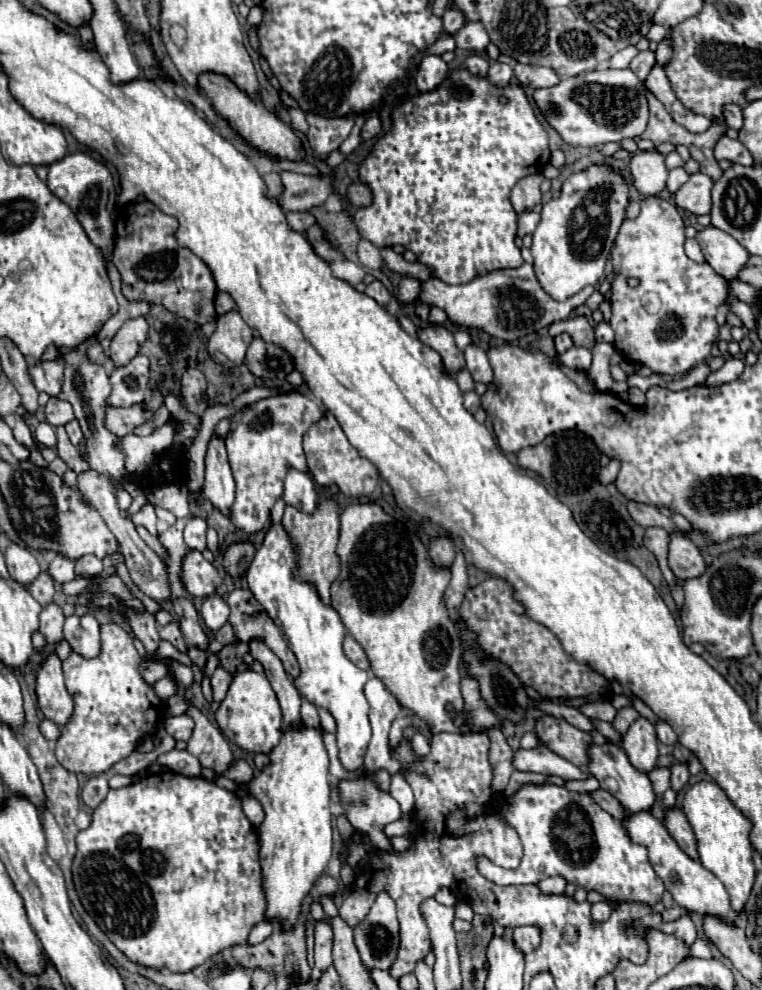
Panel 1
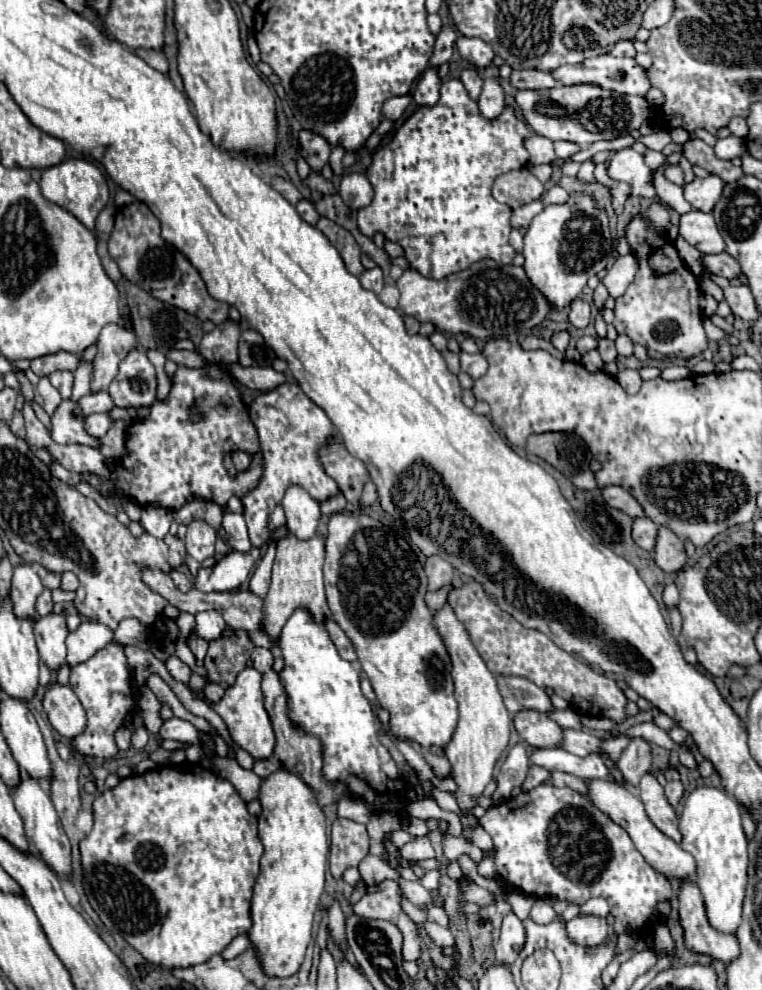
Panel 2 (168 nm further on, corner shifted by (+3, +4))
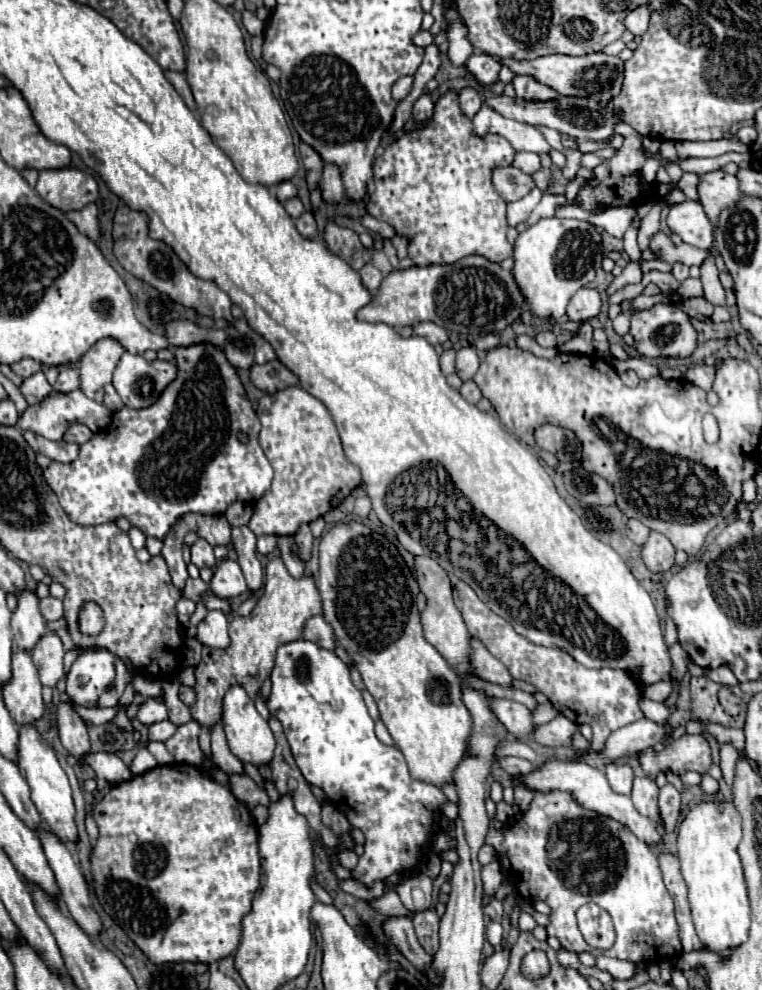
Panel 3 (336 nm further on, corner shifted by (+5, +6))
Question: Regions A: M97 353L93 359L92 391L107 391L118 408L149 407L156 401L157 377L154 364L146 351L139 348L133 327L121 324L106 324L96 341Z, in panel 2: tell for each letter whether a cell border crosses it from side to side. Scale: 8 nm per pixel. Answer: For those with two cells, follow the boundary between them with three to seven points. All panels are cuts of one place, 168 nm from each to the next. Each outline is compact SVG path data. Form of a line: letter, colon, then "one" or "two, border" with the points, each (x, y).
A: two, border (138, 347), (134, 347), (119, 362), (117, 373), (106, 390)

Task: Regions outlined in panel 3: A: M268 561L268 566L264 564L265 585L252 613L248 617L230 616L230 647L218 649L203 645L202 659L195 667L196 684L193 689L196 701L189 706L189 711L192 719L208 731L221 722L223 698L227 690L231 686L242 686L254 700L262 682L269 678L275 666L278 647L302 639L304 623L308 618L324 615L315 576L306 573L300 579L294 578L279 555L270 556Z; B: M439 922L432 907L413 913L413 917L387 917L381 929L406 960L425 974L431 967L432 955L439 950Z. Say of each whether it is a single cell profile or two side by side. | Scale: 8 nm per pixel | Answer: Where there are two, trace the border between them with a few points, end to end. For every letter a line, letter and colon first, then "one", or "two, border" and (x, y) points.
A: one
B: two, border (412, 917), (413, 930), (417, 941), (431, 955)

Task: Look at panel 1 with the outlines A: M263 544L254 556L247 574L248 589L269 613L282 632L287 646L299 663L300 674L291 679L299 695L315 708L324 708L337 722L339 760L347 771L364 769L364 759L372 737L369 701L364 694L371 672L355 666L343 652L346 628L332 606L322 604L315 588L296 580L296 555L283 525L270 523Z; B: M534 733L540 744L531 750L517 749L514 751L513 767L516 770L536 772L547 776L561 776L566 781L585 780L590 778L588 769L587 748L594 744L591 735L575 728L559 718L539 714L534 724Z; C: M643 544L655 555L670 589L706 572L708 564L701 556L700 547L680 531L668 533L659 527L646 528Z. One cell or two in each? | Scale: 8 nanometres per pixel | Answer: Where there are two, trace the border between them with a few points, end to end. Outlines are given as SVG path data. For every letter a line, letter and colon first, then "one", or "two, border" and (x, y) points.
A: one
B: two, border (540, 743), (576, 765), (585, 768)
C: two, border (669, 533), (667, 564), (672, 573), (681, 581)

